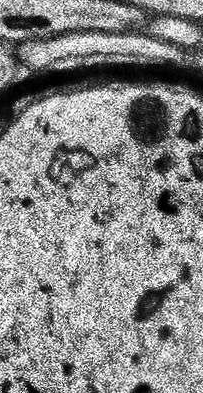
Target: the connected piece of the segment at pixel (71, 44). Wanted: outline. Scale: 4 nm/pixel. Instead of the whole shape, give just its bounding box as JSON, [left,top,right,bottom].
[21,31,187,73]

